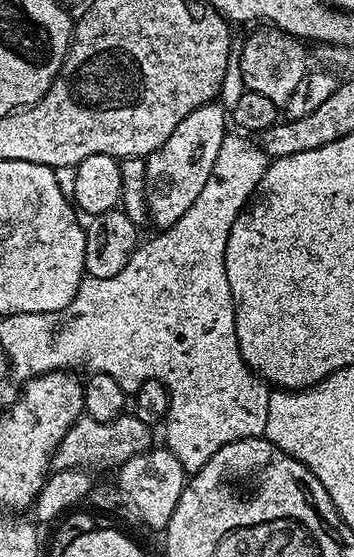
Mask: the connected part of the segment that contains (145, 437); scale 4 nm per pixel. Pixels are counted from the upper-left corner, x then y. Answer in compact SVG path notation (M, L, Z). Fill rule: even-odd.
M86 414L79 417L69 426L65 438L57 446L53 457L53 464L56 469L84 469L94 470L99 460L105 467L111 470L118 469L119 465L125 463L129 458L140 456L142 452L152 447L152 429L141 418L133 414L118 416L116 420L109 422L97 422L97 418ZM99 440L103 443L103 449L99 452Z

